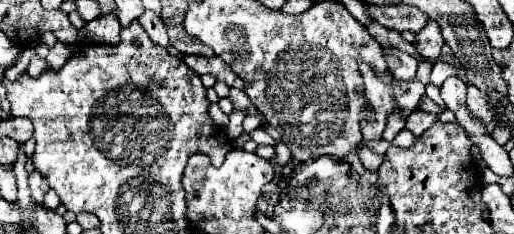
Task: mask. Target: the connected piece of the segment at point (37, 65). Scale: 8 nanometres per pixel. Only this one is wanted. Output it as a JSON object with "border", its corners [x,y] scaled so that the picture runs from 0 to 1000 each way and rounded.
{"border":[[[64,231],[60,239],[60,256],[56,256],[56,282],[53,282],[53,308],[56,308],[56,325],[76,325],[84,299],[91,291],[91,256],[88,248],[80,248],[80,239],[72,239],[72,231]]]}

